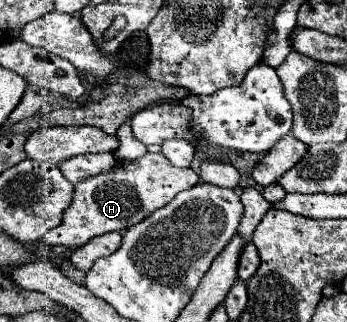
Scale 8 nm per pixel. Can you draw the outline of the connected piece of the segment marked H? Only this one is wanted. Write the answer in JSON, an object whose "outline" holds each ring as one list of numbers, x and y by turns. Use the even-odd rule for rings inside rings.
{"outline":[[145,153,135,161,115,161,113,169,99,173,75,185,75,197,63,215,63,223,51,229,43,241,51,247,61,245,69,251,85,245,91,237,109,231,127,231,129,227,141,223,153,211,165,207,175,199,179,191,185,191,199,183,199,175,189,167,175,167,167,161,163,153]]}

